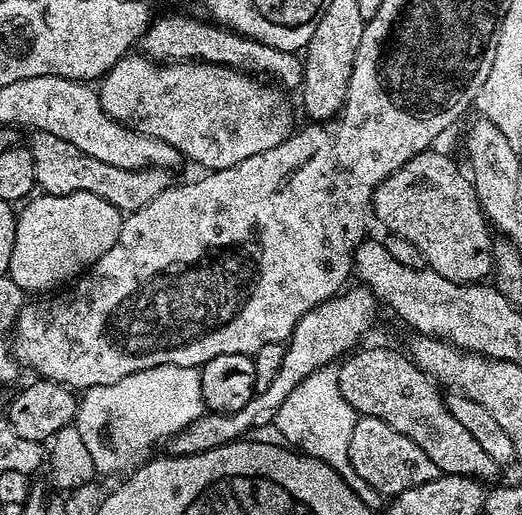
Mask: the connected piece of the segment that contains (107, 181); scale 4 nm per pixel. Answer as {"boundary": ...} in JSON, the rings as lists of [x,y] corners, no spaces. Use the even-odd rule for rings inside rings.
{"boundary":[[[43,151],[35,155],[35,181],[40,188],[43,186],[42,190],[46,194],[65,195],[84,191],[104,199],[119,208],[123,213],[130,213],[161,194],[169,185],[169,179],[163,172],[166,170],[163,169],[126,171],[120,167],[113,167],[108,163],[94,160],[91,157],[67,153],[63,151]]]}

